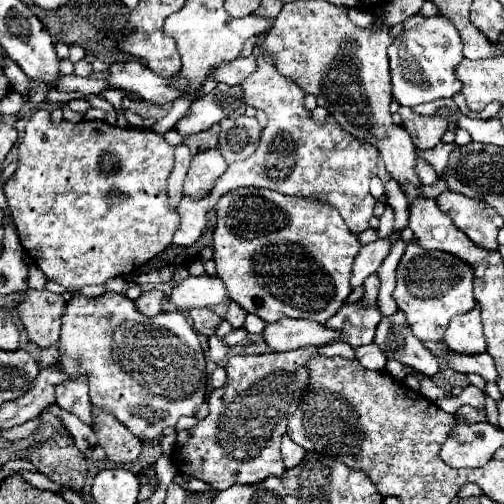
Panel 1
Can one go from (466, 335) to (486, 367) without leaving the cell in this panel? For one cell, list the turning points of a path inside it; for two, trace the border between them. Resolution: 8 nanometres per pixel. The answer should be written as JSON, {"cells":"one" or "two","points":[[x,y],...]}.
{"cells":"two","points":[[450,352],[462,354],[465,356],[472,356],[477,355],[478,353],[486,352]]}

